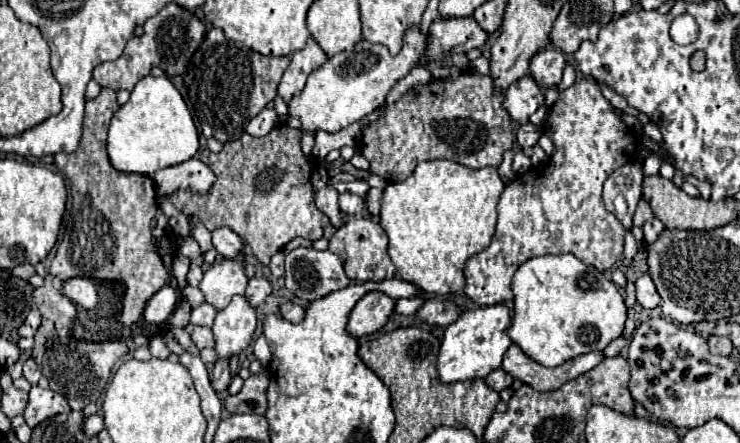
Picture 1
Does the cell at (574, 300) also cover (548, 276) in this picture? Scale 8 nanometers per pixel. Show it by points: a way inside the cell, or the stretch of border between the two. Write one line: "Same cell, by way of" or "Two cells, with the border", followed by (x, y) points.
Same cell, by way of (566, 283)

